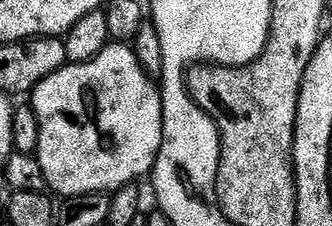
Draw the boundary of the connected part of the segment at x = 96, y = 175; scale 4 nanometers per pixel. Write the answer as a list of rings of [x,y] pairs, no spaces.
[[[112,42],[107,45],[107,49],[104,52],[97,54],[95,60],[90,60],[84,64],[68,63],[67,67],[57,70],[52,76],[45,78],[45,82],[41,82],[35,87],[33,99],[35,99],[33,100],[33,107],[40,130],[37,155],[41,162],[41,170],[45,174],[45,182],[47,183],[48,189],[56,197],[88,196],[94,192],[114,194],[121,188],[139,182],[135,180],[141,179],[142,176],[150,177],[152,175],[155,163],[159,157],[159,151],[161,150],[161,142],[163,141],[163,98],[156,81],[148,76],[147,71],[137,62],[137,54],[135,53],[134,47]]]

